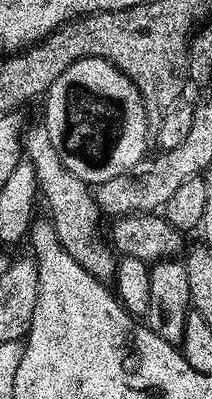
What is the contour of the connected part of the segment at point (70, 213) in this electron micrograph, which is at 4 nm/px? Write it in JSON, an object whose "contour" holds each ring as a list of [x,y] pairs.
{"contour":[[[37,125],[37,127],[31,128],[30,131],[28,128],[24,132],[23,155],[37,170],[39,189],[43,194],[44,204],[46,201],[49,205],[50,212],[48,211],[48,214],[55,225],[55,233],[59,233],[59,241],[63,245],[63,249],[67,249],[67,253],[71,253],[71,257],[75,261],[79,261],[79,265],[83,265],[83,269],[87,269],[87,273],[91,273],[96,279],[102,281],[112,280],[116,276],[119,259],[112,246],[107,242],[106,236],[103,234],[103,227],[101,231],[103,214],[95,201],[90,184],[84,183],[79,177],[75,177],[75,173],[71,173],[71,169],[67,169],[67,165],[63,165],[63,161],[59,161],[59,153],[55,153],[55,145],[51,145],[51,137],[43,125]]]}

